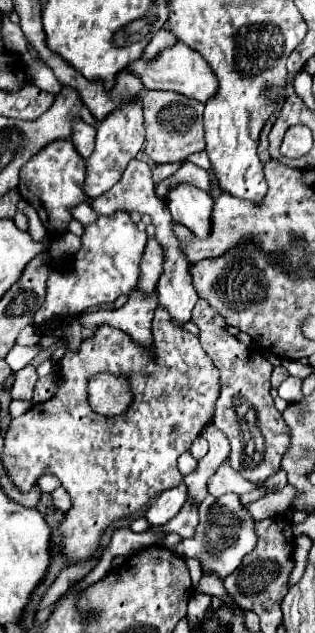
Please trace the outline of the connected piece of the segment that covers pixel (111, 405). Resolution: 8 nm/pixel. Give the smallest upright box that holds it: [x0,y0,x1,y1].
[89,373,131,415]

